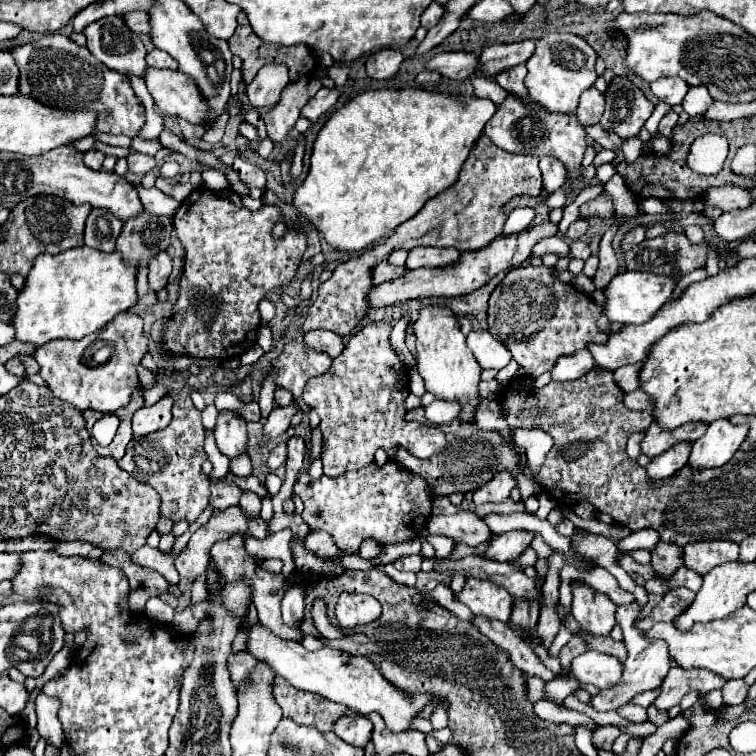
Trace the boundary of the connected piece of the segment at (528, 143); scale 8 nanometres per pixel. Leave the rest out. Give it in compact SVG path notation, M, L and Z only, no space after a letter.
M508 94L508 98L498 106L494 118L490 118L490 122L486 124L484 134L490 136L490 140L502 150L508 150L512 154L530 154L538 158L554 156L566 166L572 178L582 176L580 168L582 168L584 152L588 148L588 140L586 140L588 134L584 126L578 122L578 118L572 114L552 114L542 106L538 108L532 106L532 100L520 100L518 96Z

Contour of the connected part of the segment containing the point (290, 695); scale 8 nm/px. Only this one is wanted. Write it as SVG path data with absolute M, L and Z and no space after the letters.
M276 676L274 696L276 696L276 702L280 704L284 716L292 718L298 724L314 726L322 732L332 732L334 722L348 714L346 706L330 702L318 694L298 690L280 676Z

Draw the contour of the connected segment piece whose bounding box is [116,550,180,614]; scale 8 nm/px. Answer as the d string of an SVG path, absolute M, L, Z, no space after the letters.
M116 550L116 566L130 578L130 614L142 614L144 612L144 604L148 602L148 598L152 596L160 596L160 594L172 594L172 596L180 596L178 586L172 586L164 580L162 574L158 574L156 570L148 570L142 568L138 564L130 562L130 556L122 550Z

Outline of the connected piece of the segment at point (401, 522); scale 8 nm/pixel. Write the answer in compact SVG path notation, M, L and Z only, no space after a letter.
M390 460L384 468L372 462L362 470L336 478L322 476L320 480L312 480L310 474L304 472L294 484L294 494L304 502L302 518L310 530L326 530L348 554L358 554L366 538L374 538L382 546L416 538L432 512L432 494L422 478L414 478L414 474Z

